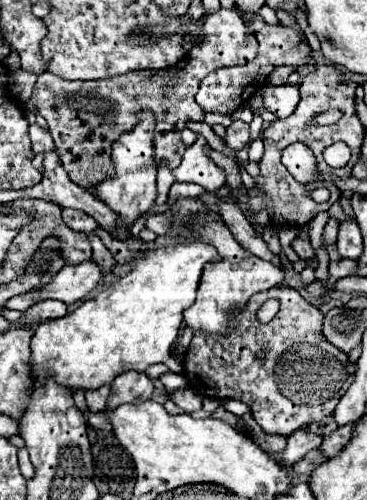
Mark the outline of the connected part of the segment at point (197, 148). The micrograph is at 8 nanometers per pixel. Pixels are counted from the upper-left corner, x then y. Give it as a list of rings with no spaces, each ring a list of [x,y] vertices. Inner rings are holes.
[[[198,136],[198,140],[188,146],[182,164],[172,170],[176,182],[194,182],[208,192],[214,192],[226,184],[224,172],[210,160],[210,156],[206,156],[206,146],[208,142],[204,136]]]

